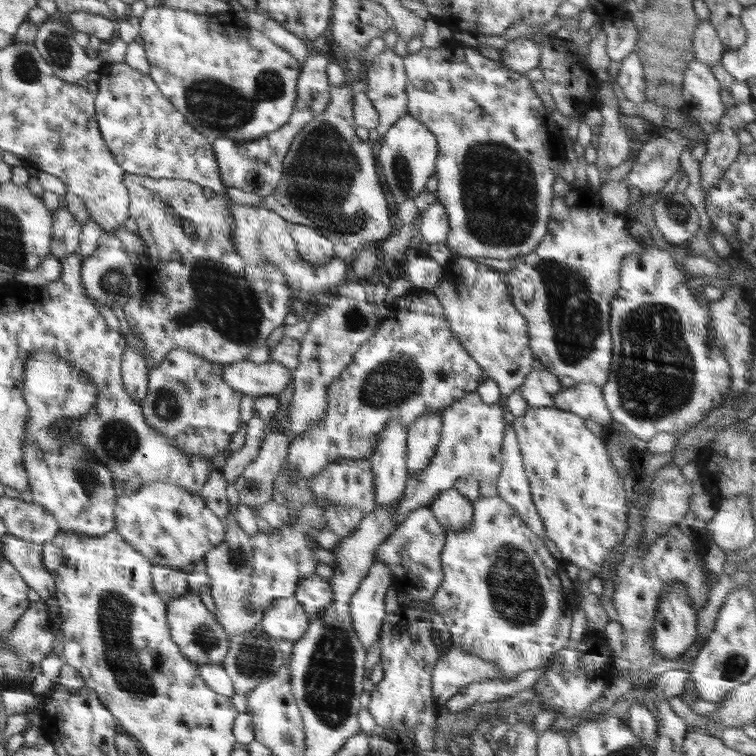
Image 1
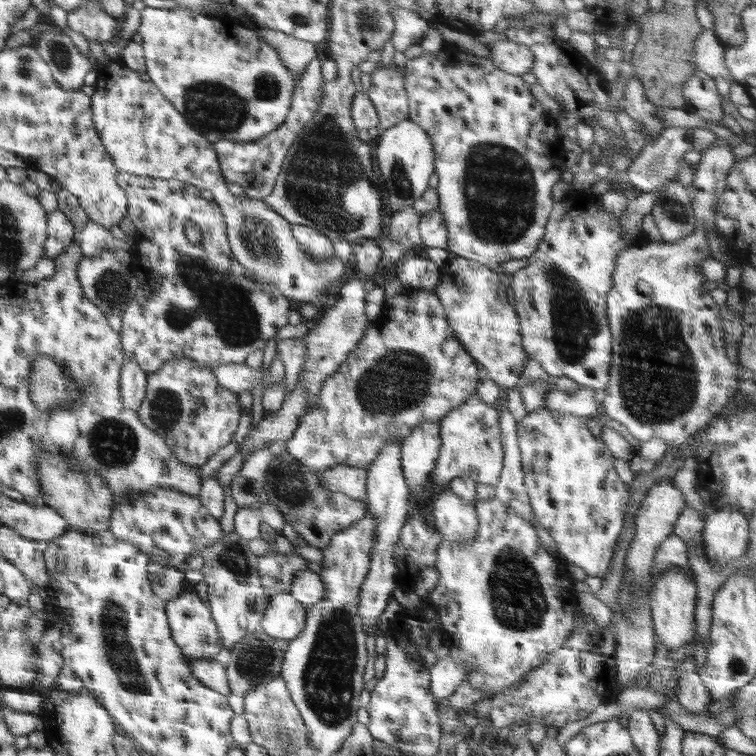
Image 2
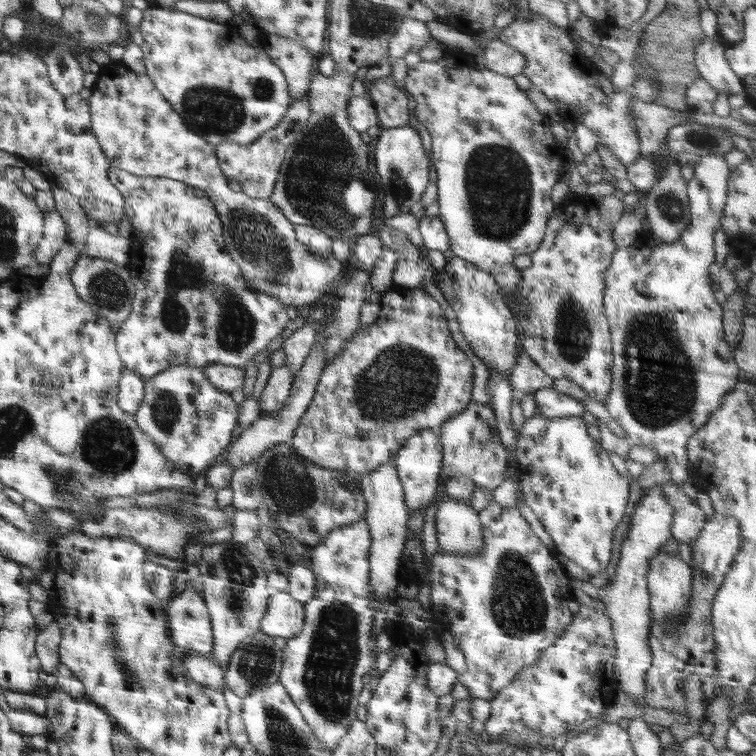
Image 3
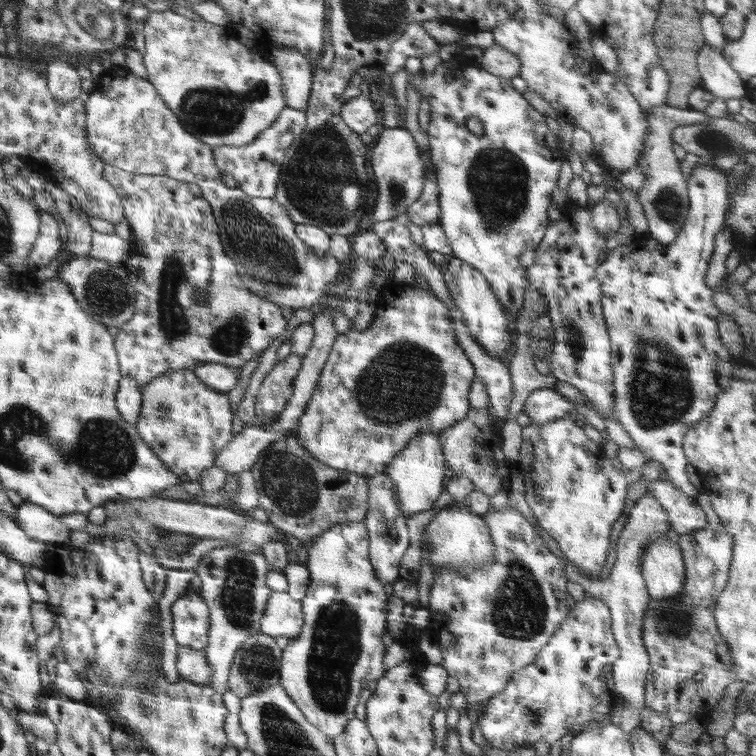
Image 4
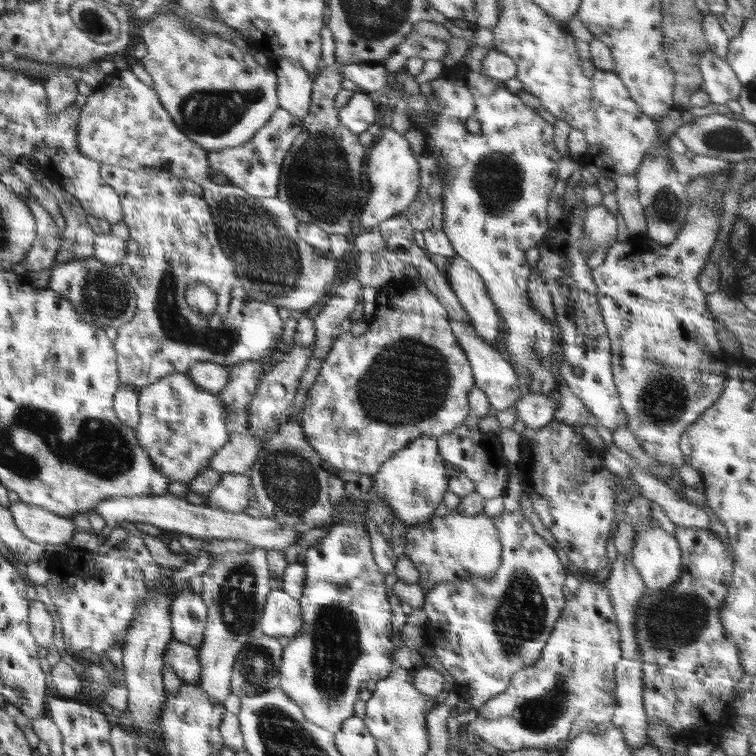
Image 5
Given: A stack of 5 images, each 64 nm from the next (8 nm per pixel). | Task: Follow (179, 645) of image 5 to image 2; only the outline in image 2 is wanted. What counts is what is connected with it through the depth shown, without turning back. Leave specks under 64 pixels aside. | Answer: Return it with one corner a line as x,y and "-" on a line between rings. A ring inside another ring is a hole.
194,659
190,660
190,666
194,678
212,688
212,691
220,692
224,696
232,693
223,659

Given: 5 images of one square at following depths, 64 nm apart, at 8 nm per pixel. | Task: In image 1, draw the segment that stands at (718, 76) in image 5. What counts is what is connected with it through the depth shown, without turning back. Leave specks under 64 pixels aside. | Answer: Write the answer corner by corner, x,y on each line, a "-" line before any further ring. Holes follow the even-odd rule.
700,20
693,34
693,55
695,60
703,62
711,68
721,63
722,55
726,48
718,38
715,28
708,20

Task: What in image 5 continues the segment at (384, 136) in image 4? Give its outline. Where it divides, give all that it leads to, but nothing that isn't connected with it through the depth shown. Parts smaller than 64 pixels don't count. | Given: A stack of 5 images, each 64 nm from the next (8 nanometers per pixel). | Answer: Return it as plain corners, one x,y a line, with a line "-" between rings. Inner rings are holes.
388,128
380,140
374,142
371,147
365,168
370,183
370,196
358,216
359,225
366,231
376,230
380,223
407,213
409,205
417,197
420,186
417,158
412,153
405,135

